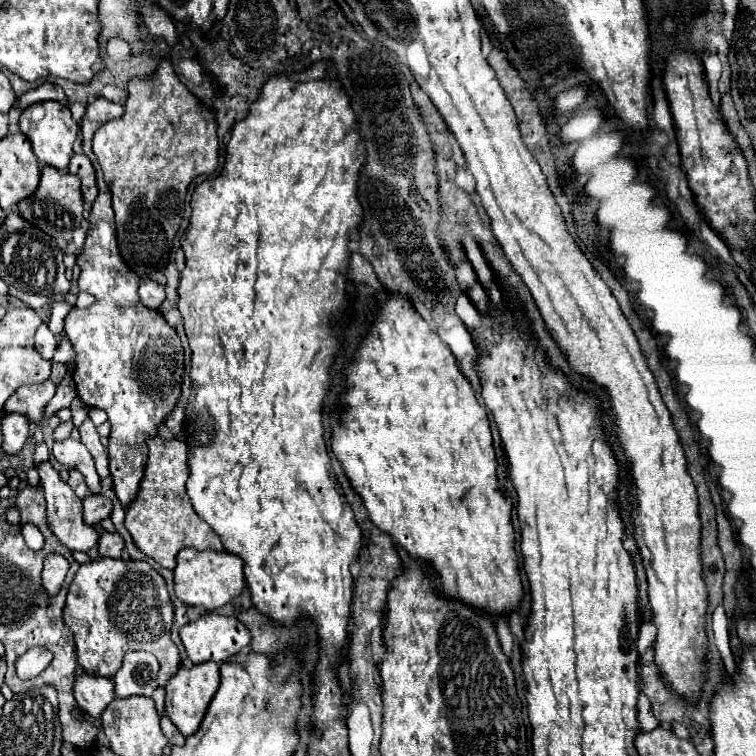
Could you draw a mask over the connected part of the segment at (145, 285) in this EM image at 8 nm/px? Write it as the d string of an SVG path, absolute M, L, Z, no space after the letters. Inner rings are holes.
M152 279L142 281L138 293L140 293L142 303L146 307L150 307L150 309L158 309L162 305L162 301L164 301L164 285L158 283L158 281L152 281Z

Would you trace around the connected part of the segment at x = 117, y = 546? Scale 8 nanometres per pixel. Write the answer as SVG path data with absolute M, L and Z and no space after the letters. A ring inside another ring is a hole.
M108 531L100 533L100 541L98 541L100 557L118 559L122 555L122 549L124 549L124 539L118 533L108 533Z

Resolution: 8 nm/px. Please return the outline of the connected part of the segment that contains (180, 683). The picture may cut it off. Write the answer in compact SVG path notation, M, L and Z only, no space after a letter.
M200 663L200 665L194 665L190 669L184 669L180 667L180 671L170 677L170 681L166 683L166 715L172 719L172 723L180 729L182 735L192 735L198 725L202 723L204 719L204 713L220 685L220 671L218 671L218 663Z

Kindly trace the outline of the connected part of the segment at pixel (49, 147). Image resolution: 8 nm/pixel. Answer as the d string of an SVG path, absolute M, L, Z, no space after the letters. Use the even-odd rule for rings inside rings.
M44 101L30 105L20 115L20 131L30 139L34 155L38 157L40 165L50 165L56 169L66 169L74 151L72 145L78 137L78 123L72 119L68 105L62 105L58 101Z

